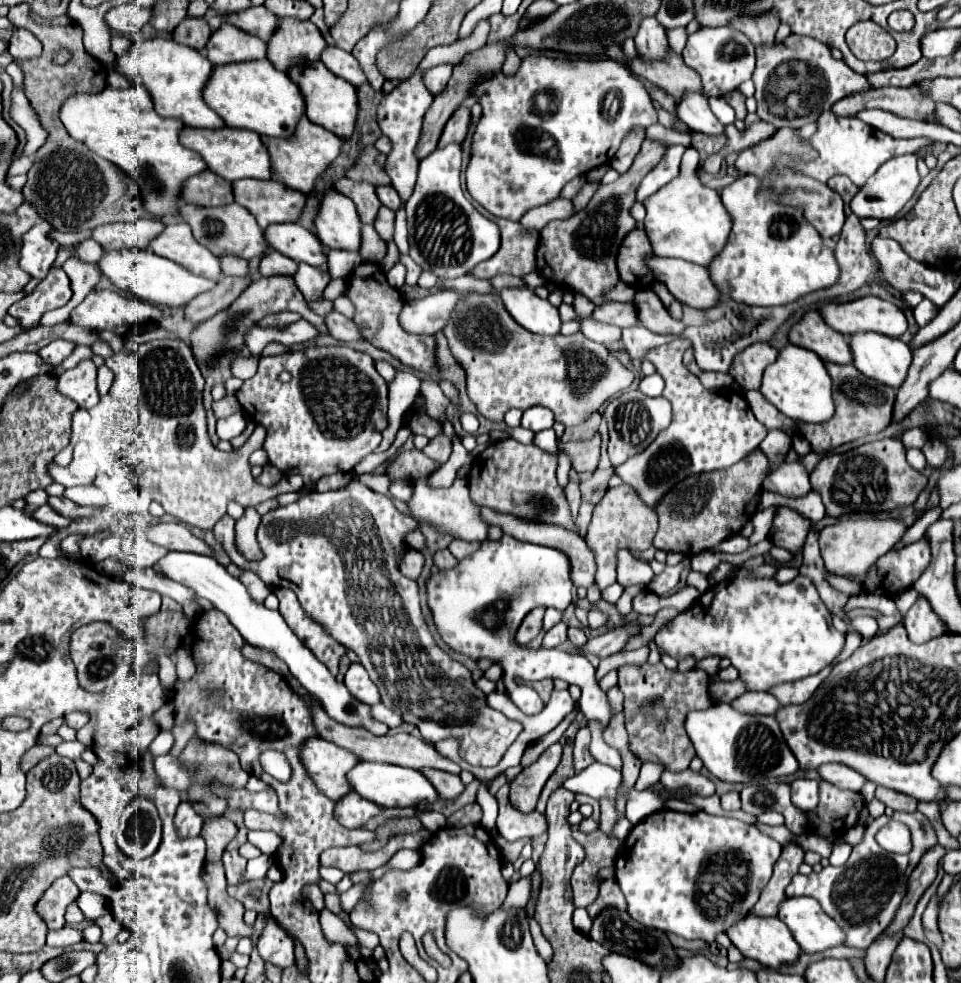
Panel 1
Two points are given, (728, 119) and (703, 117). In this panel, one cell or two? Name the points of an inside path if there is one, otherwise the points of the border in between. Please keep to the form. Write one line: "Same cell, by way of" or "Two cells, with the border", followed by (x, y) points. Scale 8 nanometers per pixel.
Two cells, with the border (709, 98), (709, 106), (712, 110), (712, 113), (714, 113), (714, 115), (716, 115), (716, 117), (725, 126)

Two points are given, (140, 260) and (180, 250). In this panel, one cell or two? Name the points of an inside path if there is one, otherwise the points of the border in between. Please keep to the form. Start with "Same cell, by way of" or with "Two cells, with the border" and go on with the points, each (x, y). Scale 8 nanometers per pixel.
Two cells, with the border (149, 250), (152, 250), (160, 257), (165, 257), (170, 259), (170, 261), (175, 261), (177, 264), (187, 267), (188, 271), (195, 274)

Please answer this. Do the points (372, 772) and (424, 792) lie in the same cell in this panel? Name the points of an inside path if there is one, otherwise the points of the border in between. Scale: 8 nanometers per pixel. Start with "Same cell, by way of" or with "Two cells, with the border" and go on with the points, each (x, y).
Same cell, by way of (398, 787)

